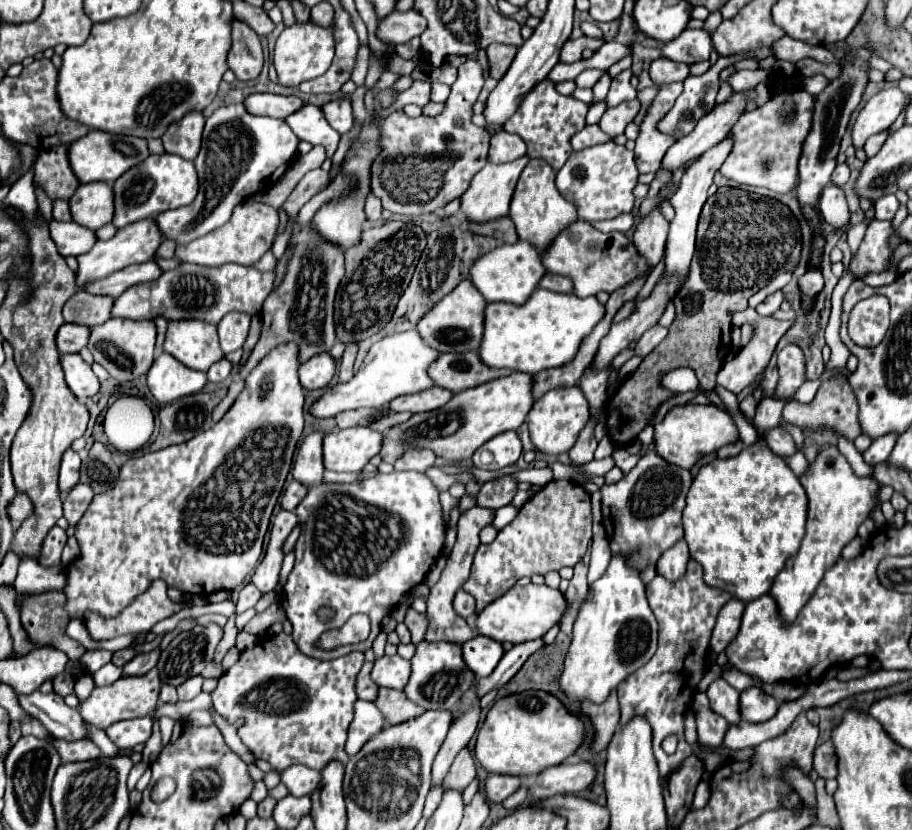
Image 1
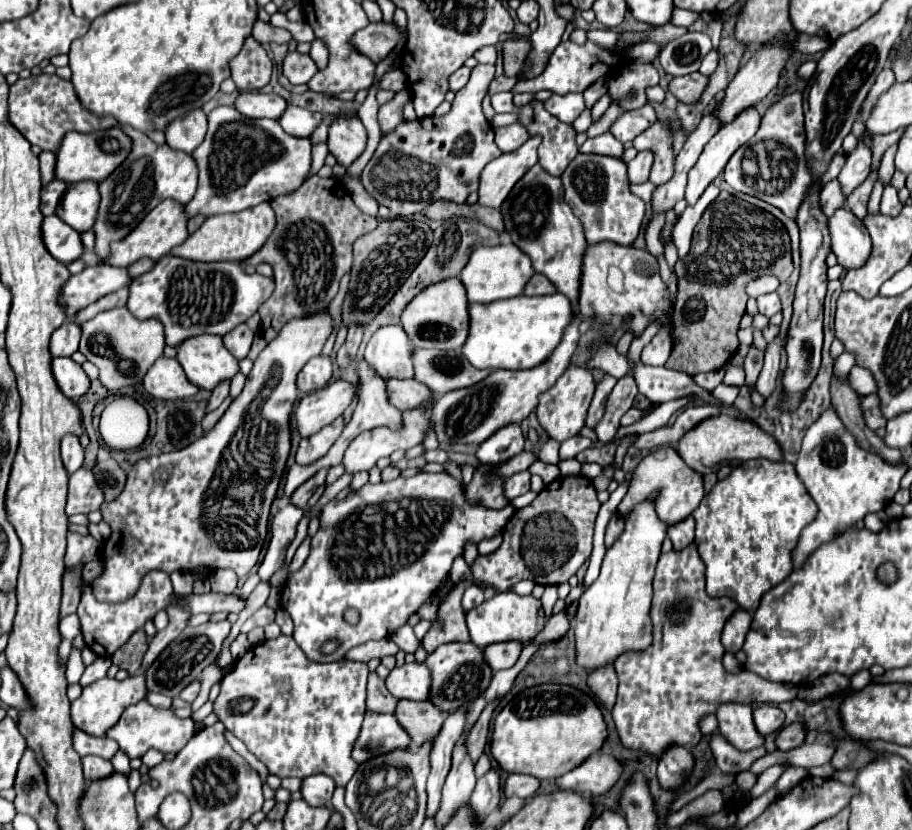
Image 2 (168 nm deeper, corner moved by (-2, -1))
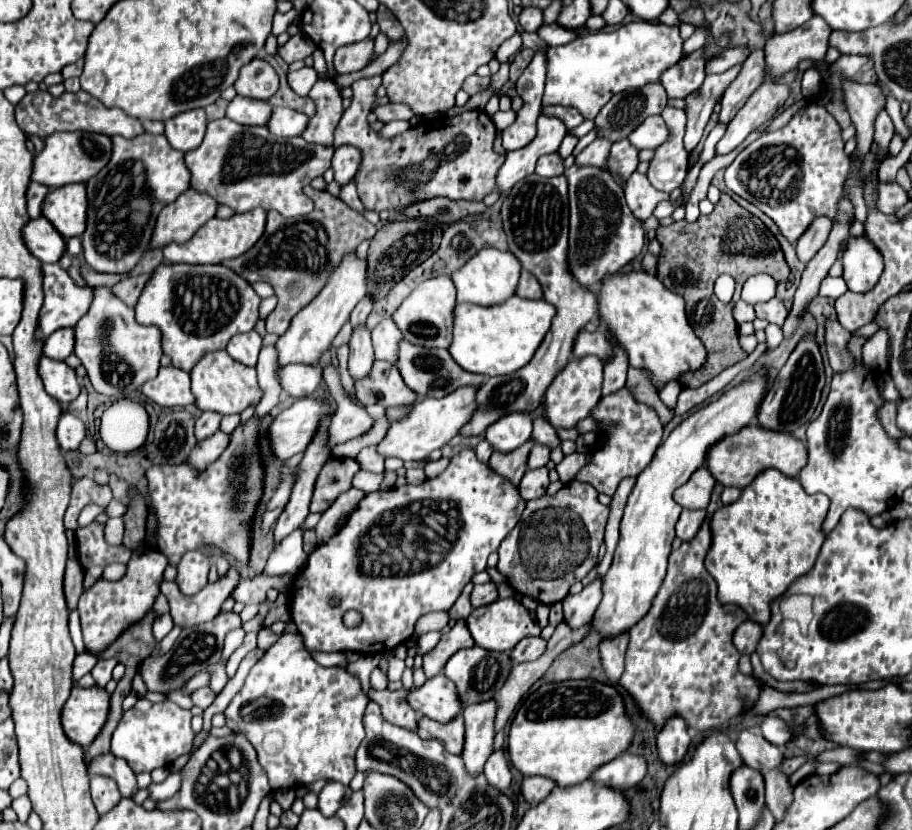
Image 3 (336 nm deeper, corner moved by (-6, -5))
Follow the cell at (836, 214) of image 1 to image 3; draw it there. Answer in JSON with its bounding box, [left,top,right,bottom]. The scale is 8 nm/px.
[843,237,883,293]

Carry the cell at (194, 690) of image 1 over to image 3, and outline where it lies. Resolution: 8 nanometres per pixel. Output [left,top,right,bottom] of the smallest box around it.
[191,687,217,709]

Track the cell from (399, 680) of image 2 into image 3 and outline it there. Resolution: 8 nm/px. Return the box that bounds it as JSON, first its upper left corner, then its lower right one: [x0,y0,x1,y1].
[409,673,463,723]

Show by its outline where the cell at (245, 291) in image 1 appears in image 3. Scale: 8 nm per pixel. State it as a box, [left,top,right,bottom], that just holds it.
[135,265,261,373]

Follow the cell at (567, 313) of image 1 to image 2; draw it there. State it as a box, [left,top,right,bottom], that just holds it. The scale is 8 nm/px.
[463,293,575,369]

